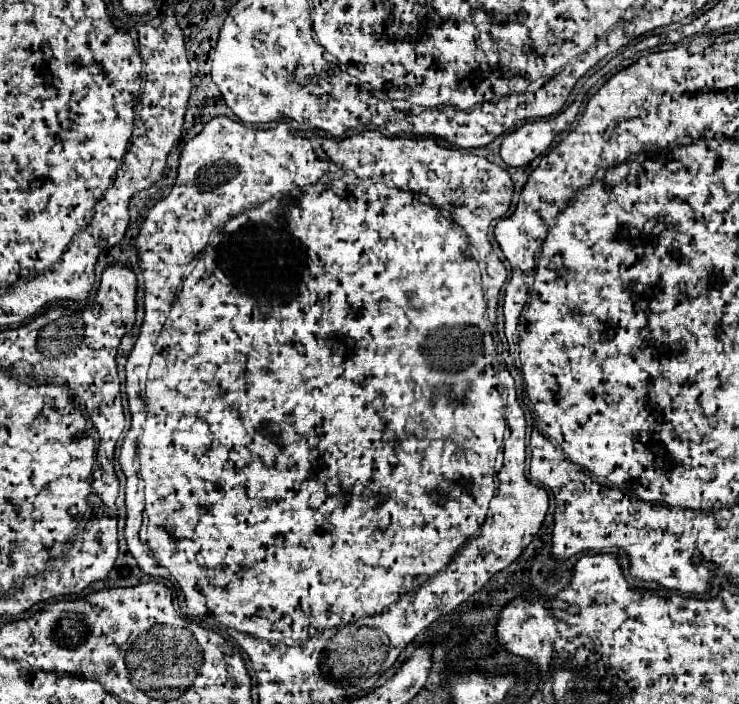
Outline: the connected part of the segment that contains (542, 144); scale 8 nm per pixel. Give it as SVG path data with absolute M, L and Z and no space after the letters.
M574 103L558 113L554 119L524 123L516 131L506 135L500 147L504 163L510 167L522 167L540 157L552 145L552 141L574 123L578 109L580 103Z

